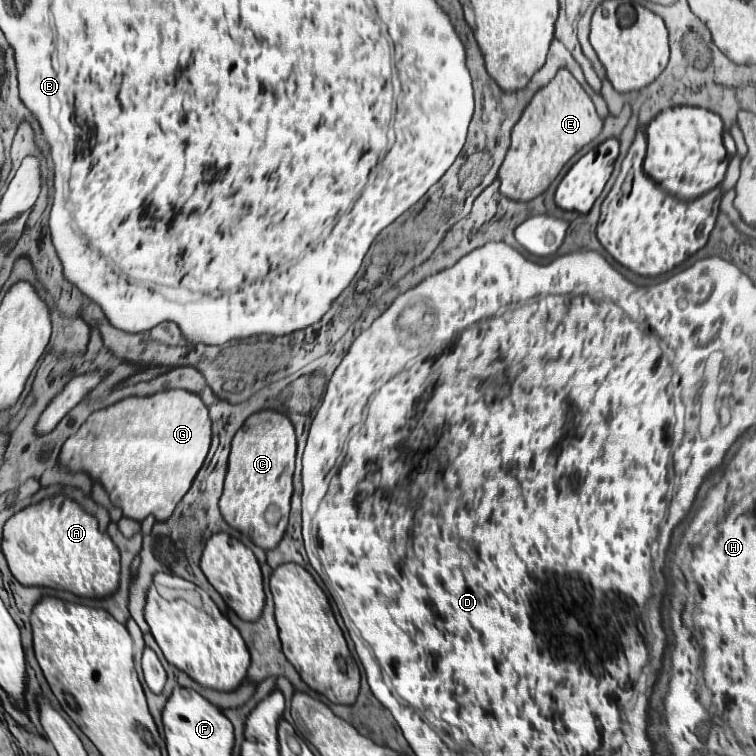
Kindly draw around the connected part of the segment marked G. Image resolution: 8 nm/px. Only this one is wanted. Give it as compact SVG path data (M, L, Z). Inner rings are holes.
M167 390L147 398L131 396L109 408L93 412L77 430L77 434L73 434L63 444L59 464L67 464L67 468L73 472L83 470L93 480L101 482L111 502L123 510L123 516L141 522L145 516L153 514L157 522L165 522L171 518L175 506L191 488L191 482L209 452L209 444L211 418L203 400L187 390Z

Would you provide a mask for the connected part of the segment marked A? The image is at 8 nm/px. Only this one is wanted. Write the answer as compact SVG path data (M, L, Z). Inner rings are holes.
M63 494L43 498L41 502L19 510L7 520L3 530L3 554L7 558L9 570L25 586L53 586L85 598L111 596L119 588L119 550L107 534L99 532L95 516L85 512L71 498L65 498L61 504L61 496Z

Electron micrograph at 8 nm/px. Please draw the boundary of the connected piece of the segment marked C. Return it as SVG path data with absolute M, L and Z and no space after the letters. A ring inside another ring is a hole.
M263 410L251 414L233 438L225 490L219 500L221 514L231 528L249 536L251 542L263 550L279 546L289 522L295 450L297 442L293 424L279 412Z

